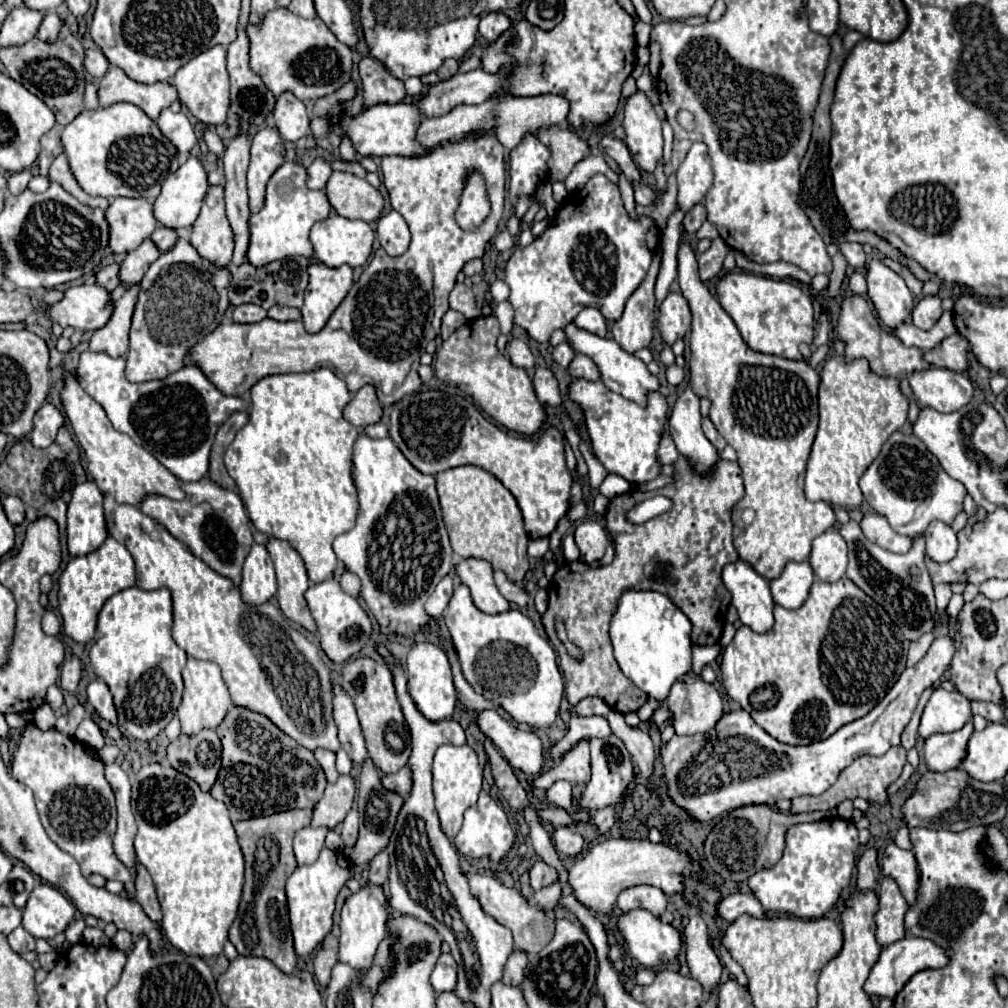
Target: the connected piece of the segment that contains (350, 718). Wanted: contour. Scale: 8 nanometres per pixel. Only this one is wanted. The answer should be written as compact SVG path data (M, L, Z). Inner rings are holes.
M332 682L332 696L334 696L332 704L334 704L334 720L338 726L340 744L348 752L354 764L362 764L368 752L364 746L364 736L358 724L354 702L338 682Z

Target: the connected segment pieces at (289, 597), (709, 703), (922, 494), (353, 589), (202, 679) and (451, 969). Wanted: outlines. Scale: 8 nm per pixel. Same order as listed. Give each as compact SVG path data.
M270 538L266 550L276 566L278 578L278 604L282 612L296 624L316 632L316 624L308 612L304 592L308 590L308 576L300 554L286 540Z
M692 670L686 672L686 674L682 674L682 676L674 682L674 686L670 688L670 694L668 694L664 700L654 700L654 698L650 698L650 700L638 710L638 714L642 714L642 716L644 716L644 714L646 714L646 716L652 716L654 710L658 710L658 708L666 708L668 712L672 712L674 730L676 730L676 734L682 734L682 736L686 736L686 734L696 734L696 732L708 732L710 728L714 728L716 720L720 720L720 716L722 716L722 712L724 712L724 708L722 708L722 698L720 698L718 690L716 690L712 684L704 682L704 680L700 678L700 674L694 674Z
M900 430L886 440L878 458L868 466L860 478L860 488L864 500L878 514L886 516L896 532L910 538L914 534L924 534L932 520L952 524L954 516L962 510L962 500L966 496L966 488L940 468L940 462L926 444L914 434L904 434Z
M344 572L344 574L342 574L342 580L340 580L340 586L342 586L342 590L344 590L346 594L350 594L350 596L358 596L360 580L358 580L354 574Z
M188 658L182 676L184 676L184 694L182 694L182 702L180 702L178 710L176 710L176 716L180 718L182 734L196 736L204 728L216 730L220 726L220 722L226 718L226 714L228 714L228 710L232 706L228 688L224 684L222 676L220 676L220 668L214 662Z
M440 954L430 982L438 994L456 988L456 960L452 958L452 954Z

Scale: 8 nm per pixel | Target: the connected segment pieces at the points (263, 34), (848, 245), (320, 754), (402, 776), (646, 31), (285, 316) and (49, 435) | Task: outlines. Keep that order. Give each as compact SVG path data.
M276 8L260 26L248 24L248 36L250 66L274 96L290 90L300 100L322 98L352 80L352 50L320 18L302 18L288 8Z
M840 242L838 244L840 252L844 254L846 262L850 264L850 268L858 270L858 268L864 268L864 262L866 262L866 254L862 250L862 244L856 244L856 242Z
M318 748L318 750L314 752L314 756L316 756L318 764L322 766L322 770L324 770L324 774L326 774L328 782L330 782L330 784L332 784L332 782L336 782L336 780L338 780L338 770L336 770L336 754L334 754L334 752L330 752L330 750Z
M404 766L400 772L394 772L394 774L386 774L386 776L382 776L382 786L384 786L386 790L390 790L390 792L400 794L400 796L408 796L408 788L412 786L408 766Z
M637 20L635 23L635 38L636 42L641 46L649 46L650 33L652 30L652 25Z
M272 306L268 310L268 316L280 322L288 322L288 320L300 320L302 314L298 308L286 308L286 306Z
M44 402L34 416L34 430L30 432L30 442L36 448L48 448L54 442L56 432L64 426L64 420L66 416L58 406L54 406L52 402Z

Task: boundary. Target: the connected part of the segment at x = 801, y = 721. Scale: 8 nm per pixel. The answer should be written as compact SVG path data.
M846 576L838 582L816 580L810 588L808 600L796 608L786 610L774 606L774 626L766 634L758 634L748 626L740 626L734 640L722 654L722 684L732 700L736 700L752 720L776 740L800 746L816 740L826 740L840 726L868 714L896 684L906 668L906 652L910 640L890 620L884 608L864 594Z

